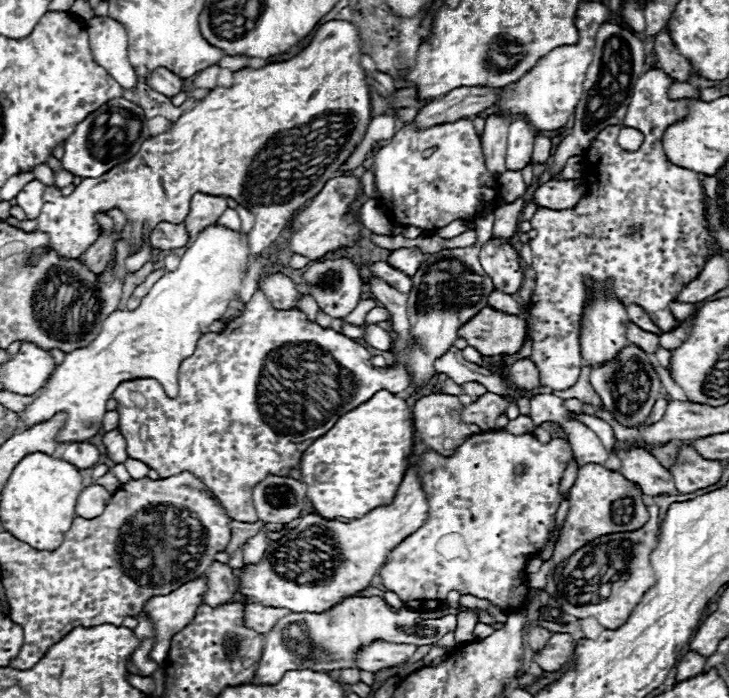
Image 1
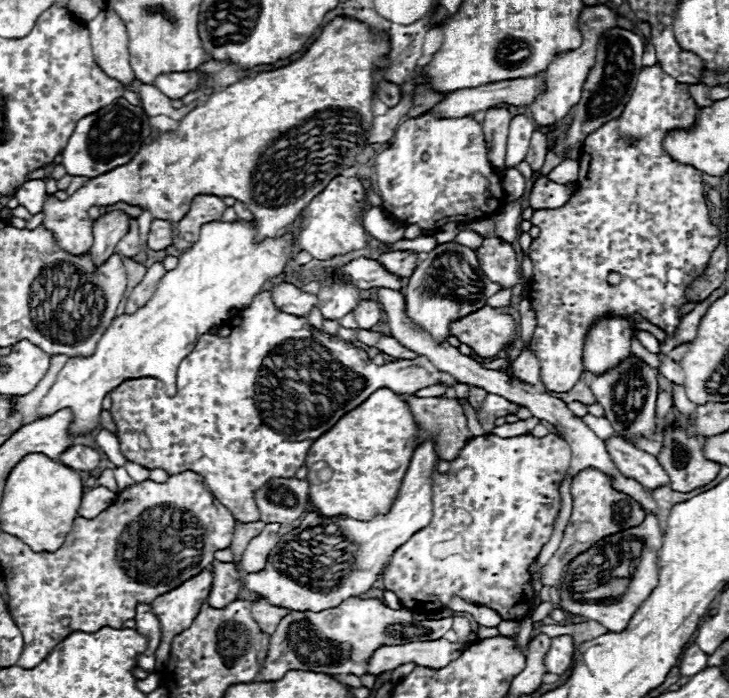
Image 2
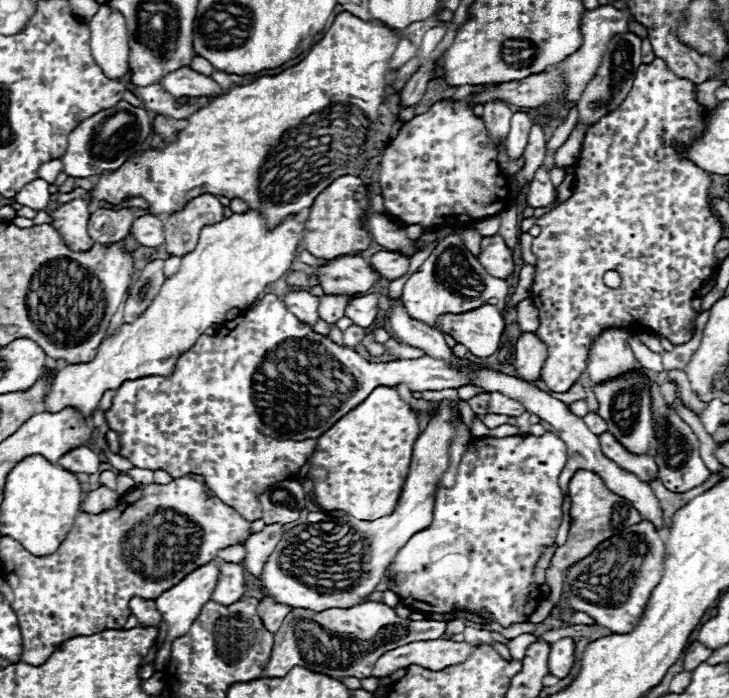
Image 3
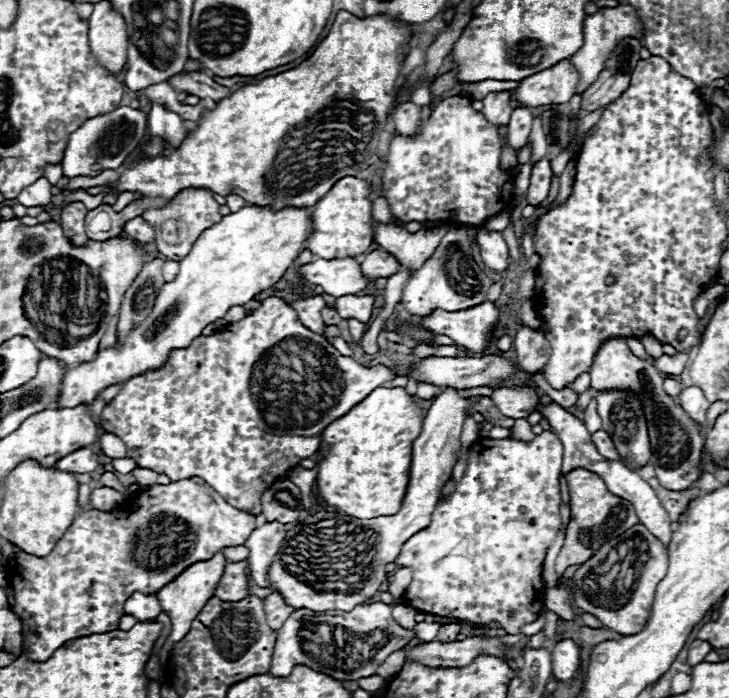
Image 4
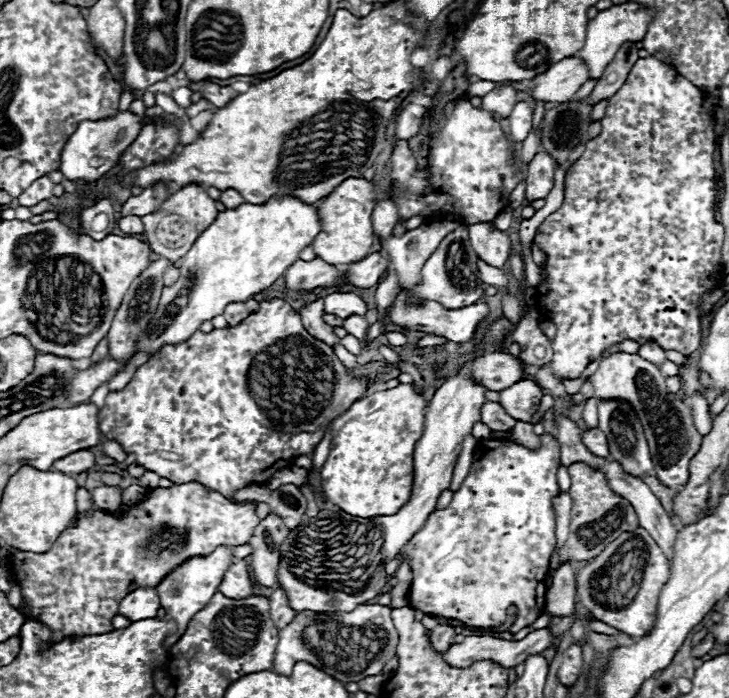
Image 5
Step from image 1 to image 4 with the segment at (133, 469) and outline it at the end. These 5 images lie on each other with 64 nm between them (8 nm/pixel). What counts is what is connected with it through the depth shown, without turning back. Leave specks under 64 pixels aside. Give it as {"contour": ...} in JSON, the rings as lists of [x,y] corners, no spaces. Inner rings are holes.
{"contour":[[[136,468],[136,470],[132,470],[132,474],[134,474],[134,478],[136,478],[136,484],[140,484],[140,486],[152,486],[152,484],[156,484],[156,472],[152,472],[152,470],[146,470],[146,468]]]}

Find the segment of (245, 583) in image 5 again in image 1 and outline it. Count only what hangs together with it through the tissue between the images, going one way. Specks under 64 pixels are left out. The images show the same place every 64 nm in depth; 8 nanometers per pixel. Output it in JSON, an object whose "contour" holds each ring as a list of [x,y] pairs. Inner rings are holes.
{"contour":[[[212,562],[212,566],[206,570],[206,582],[208,590],[204,592],[204,604],[208,606],[220,606],[228,604],[232,596],[238,592],[238,576],[236,570],[228,564]]]}

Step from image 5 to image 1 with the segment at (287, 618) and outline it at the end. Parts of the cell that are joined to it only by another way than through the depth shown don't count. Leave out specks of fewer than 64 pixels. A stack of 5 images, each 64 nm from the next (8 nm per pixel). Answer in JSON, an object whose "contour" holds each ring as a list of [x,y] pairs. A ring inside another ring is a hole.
{"contour":[[[246,604],[246,610],[244,610],[244,620],[246,620],[246,626],[260,632],[260,634],[266,634],[270,632],[276,622],[284,616],[288,616],[290,612],[288,610],[276,610],[276,608],[270,608],[270,606],[260,606],[260,604]]]}

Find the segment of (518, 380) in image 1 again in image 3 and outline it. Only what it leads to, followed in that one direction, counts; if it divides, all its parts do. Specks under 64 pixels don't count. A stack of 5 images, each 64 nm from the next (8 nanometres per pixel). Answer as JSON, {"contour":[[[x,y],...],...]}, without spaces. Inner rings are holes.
{"contour":[[[520,334],[516,344],[516,356],[514,356],[514,368],[518,376],[522,376],[528,382],[536,382],[540,378],[544,360],[546,360],[546,348],[538,340],[538,336]]]}

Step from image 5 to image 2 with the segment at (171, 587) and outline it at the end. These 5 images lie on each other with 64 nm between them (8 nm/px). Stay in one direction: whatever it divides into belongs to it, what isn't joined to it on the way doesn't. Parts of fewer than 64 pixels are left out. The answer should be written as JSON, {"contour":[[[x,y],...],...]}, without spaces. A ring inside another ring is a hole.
{"contour":[[[204,570],[196,578],[190,578],[182,586],[150,602],[152,612],[156,614],[156,618],[160,618],[160,630],[162,630],[162,640],[154,654],[158,664],[156,670],[162,670],[164,664],[168,662],[172,638],[184,632],[192,624],[192,620],[200,612],[200,606],[210,594],[210,588],[212,588],[212,572]]]}

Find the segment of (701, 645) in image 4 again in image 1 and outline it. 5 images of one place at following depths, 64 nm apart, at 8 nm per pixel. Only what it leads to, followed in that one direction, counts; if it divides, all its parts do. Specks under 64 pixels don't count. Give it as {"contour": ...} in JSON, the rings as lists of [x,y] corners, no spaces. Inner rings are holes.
{"contour":[[[688,652],[678,664],[676,664],[676,680],[678,682],[684,682],[688,678],[694,678],[698,676],[702,670],[704,670],[704,664],[706,664],[706,658],[696,654],[696,652]]]}

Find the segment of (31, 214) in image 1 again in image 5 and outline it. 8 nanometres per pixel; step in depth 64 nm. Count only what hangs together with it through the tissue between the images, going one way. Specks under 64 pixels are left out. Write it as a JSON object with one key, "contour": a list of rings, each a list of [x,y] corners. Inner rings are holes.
{"contour":[[[42,176],[42,178],[38,178],[36,182],[32,182],[20,196],[18,196],[18,202],[20,202],[20,206],[34,206],[34,204],[38,204],[38,202],[42,202],[42,200],[48,200],[48,198],[52,198],[52,180],[48,178],[48,176]]]}

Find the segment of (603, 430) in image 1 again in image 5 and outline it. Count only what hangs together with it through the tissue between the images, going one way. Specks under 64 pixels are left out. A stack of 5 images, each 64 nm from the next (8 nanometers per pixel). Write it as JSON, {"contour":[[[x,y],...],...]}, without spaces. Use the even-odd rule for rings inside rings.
{"contour":[[[590,398],[584,402],[584,422],[586,422],[586,428],[592,430],[598,426],[598,412],[596,412],[596,404],[598,400],[596,398]]]}

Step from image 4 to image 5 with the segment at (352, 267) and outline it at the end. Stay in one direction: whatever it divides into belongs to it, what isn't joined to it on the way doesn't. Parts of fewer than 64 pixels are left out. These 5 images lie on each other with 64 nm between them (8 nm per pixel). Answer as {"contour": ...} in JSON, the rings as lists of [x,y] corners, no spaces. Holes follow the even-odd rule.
{"contour":[[[322,258],[312,262],[296,260],[286,270],[286,286],[290,290],[314,290],[314,288],[338,288],[340,292],[350,292],[354,286],[346,282],[348,266],[334,266]]]}

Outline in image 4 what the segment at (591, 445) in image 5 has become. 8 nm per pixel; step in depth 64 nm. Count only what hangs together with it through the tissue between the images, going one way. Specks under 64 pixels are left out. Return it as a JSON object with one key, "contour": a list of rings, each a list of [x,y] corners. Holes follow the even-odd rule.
{"contour":[[[604,430],[594,432],[594,434],[592,434],[592,440],[594,440],[598,452],[604,454],[604,458],[616,458],[616,460],[622,460],[620,454],[618,454],[618,450],[616,450],[616,446],[614,446],[614,442],[612,442],[612,438],[610,438]]]}

